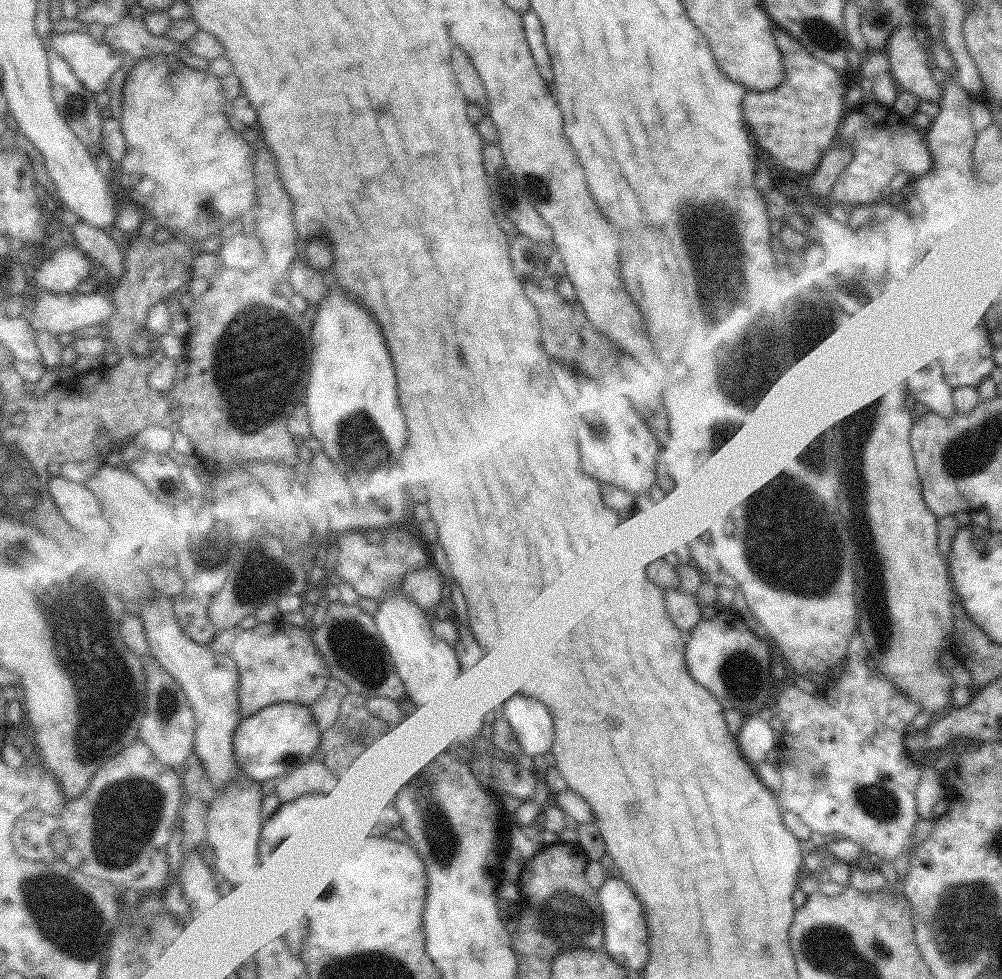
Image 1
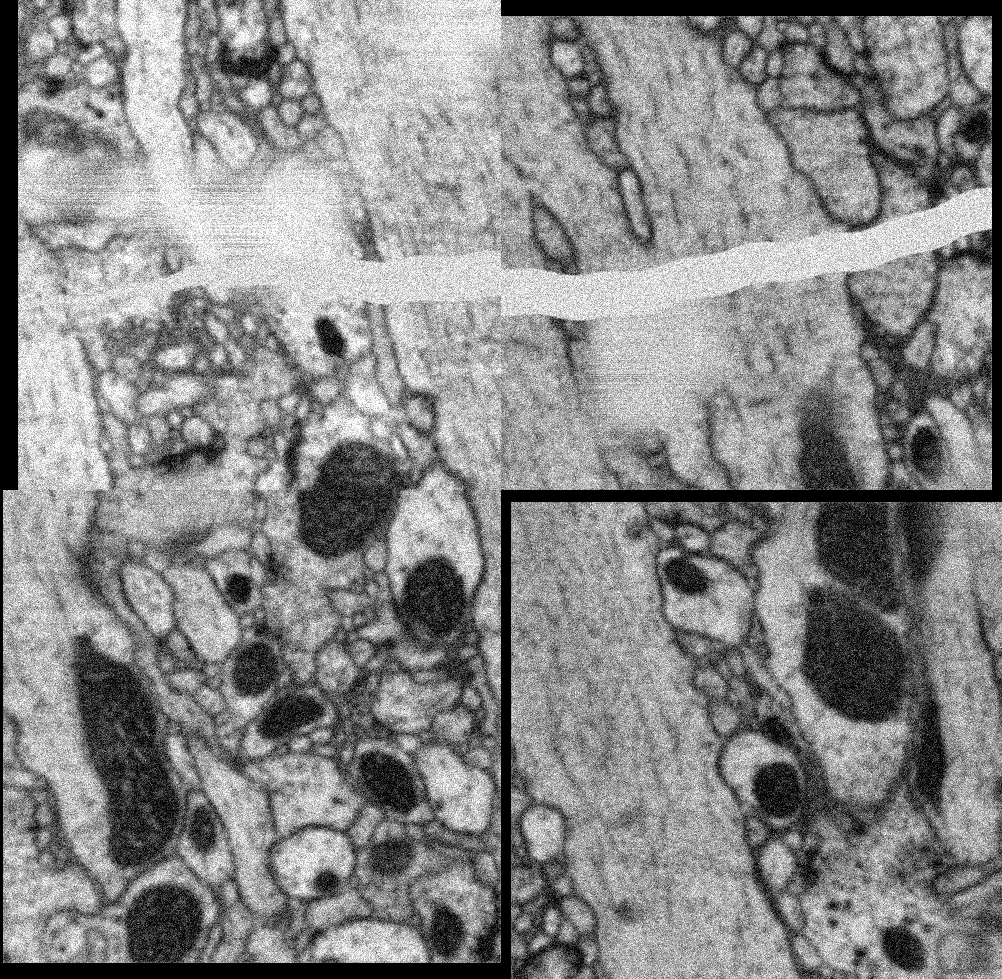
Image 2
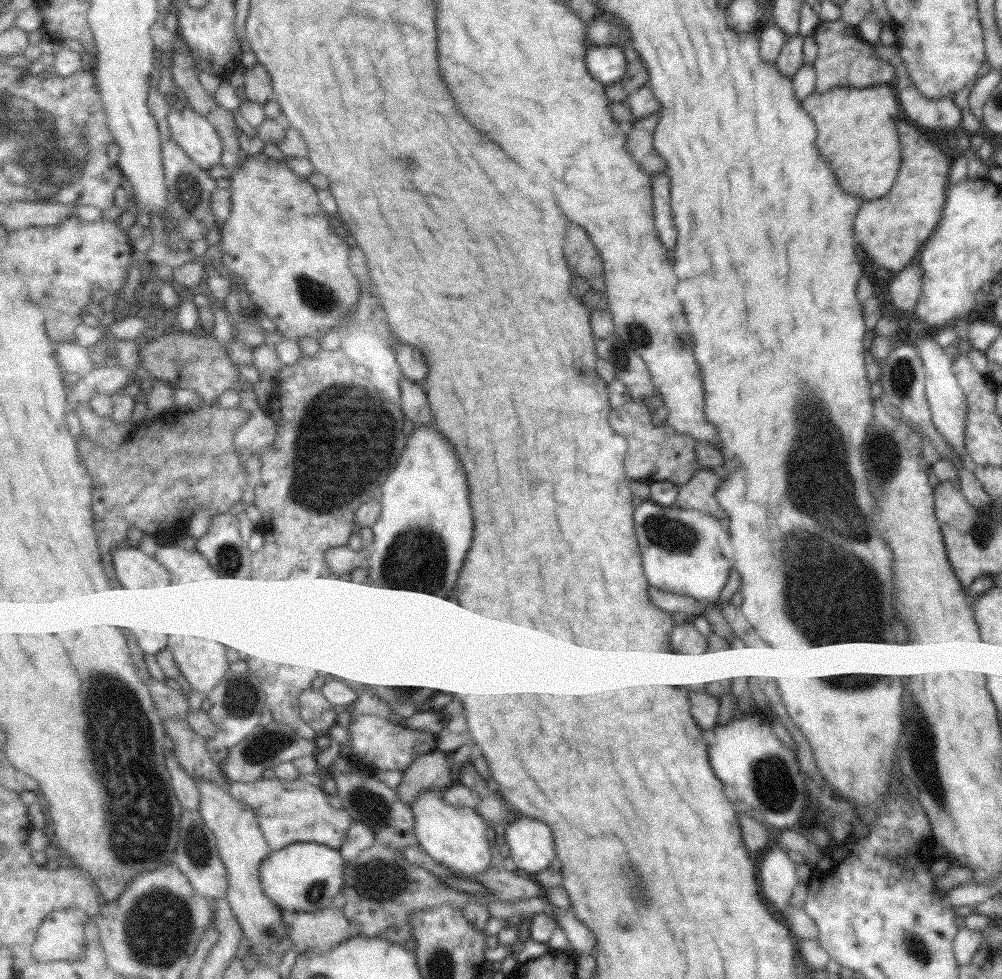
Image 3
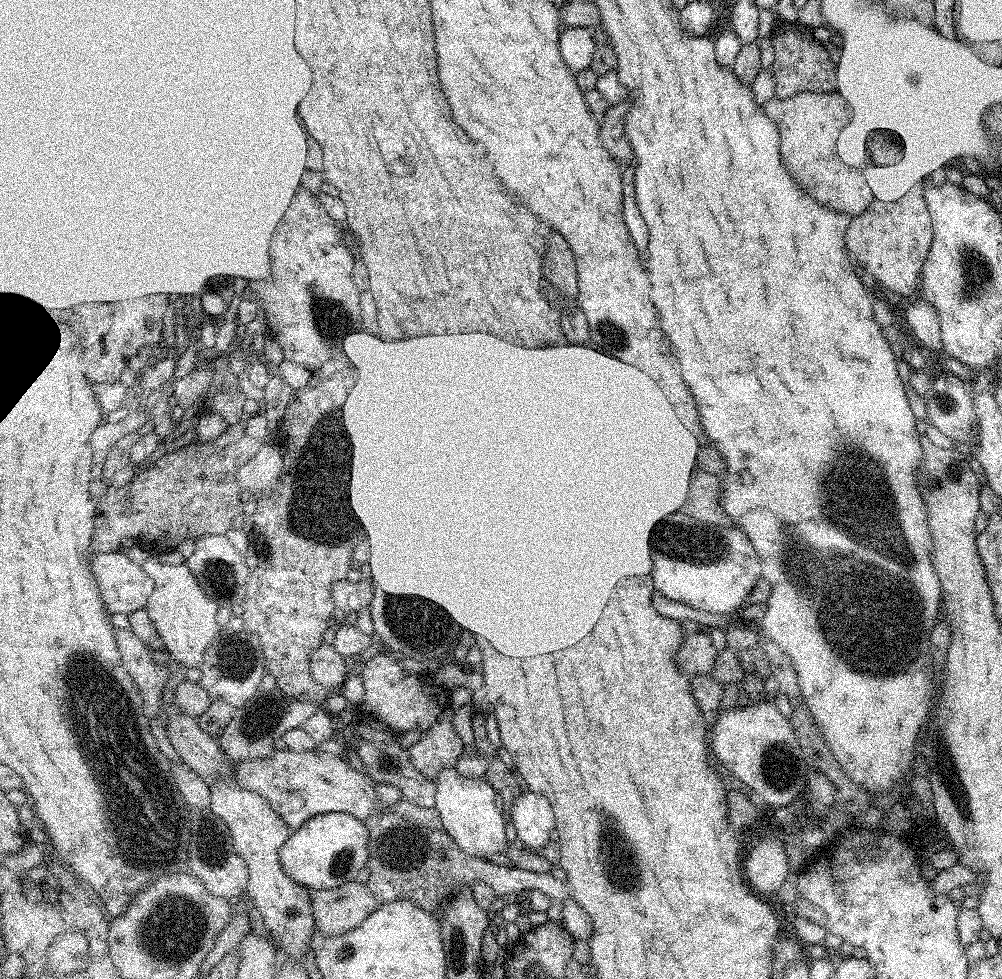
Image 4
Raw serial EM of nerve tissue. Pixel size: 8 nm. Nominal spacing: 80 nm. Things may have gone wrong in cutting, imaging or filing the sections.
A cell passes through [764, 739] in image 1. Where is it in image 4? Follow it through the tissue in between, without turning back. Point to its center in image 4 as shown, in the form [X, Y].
[766, 867]

